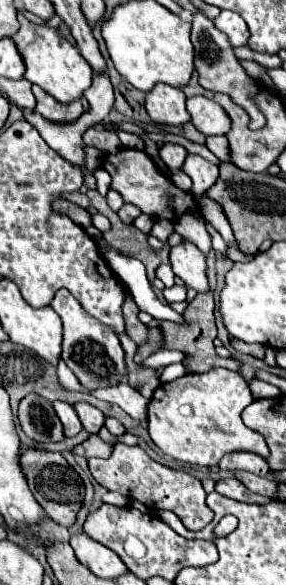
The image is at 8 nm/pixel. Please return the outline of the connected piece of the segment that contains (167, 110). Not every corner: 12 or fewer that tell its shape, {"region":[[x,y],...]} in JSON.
{"region":[[156,84],[144,106],[154,122],[190,122],[180,88]]}

